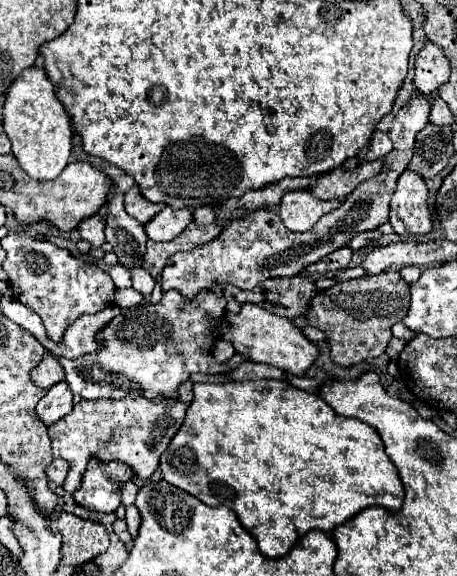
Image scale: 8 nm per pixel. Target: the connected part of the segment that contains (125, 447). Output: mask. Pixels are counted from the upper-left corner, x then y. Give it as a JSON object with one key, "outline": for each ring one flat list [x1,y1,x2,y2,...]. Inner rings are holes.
{"outline":[[144,397,136,399,98,399,74,405,72,413,64,419,56,421,56,425,48,427,48,435,52,439,54,457,62,457,68,461,70,471,64,481,64,491,72,493,80,487,80,479,86,471,90,459,98,459,102,463,120,461,126,463,138,481,150,479,150,475,158,469,160,455,166,451,170,439,178,431,184,421,188,405,180,401,148,401]]}

